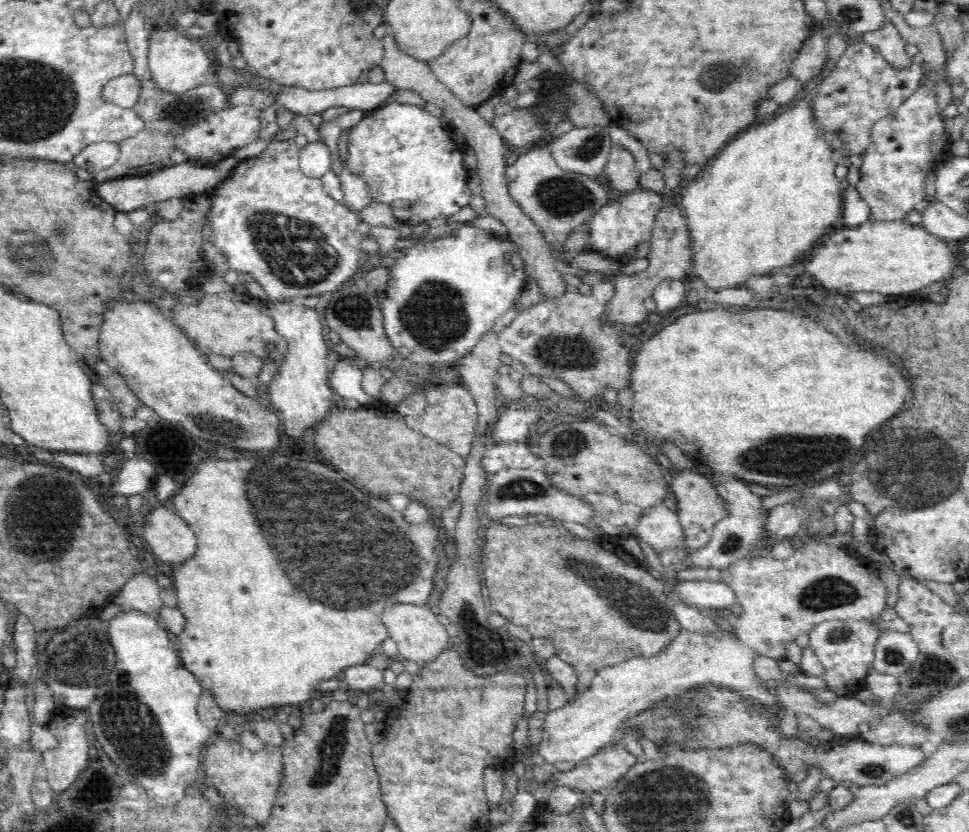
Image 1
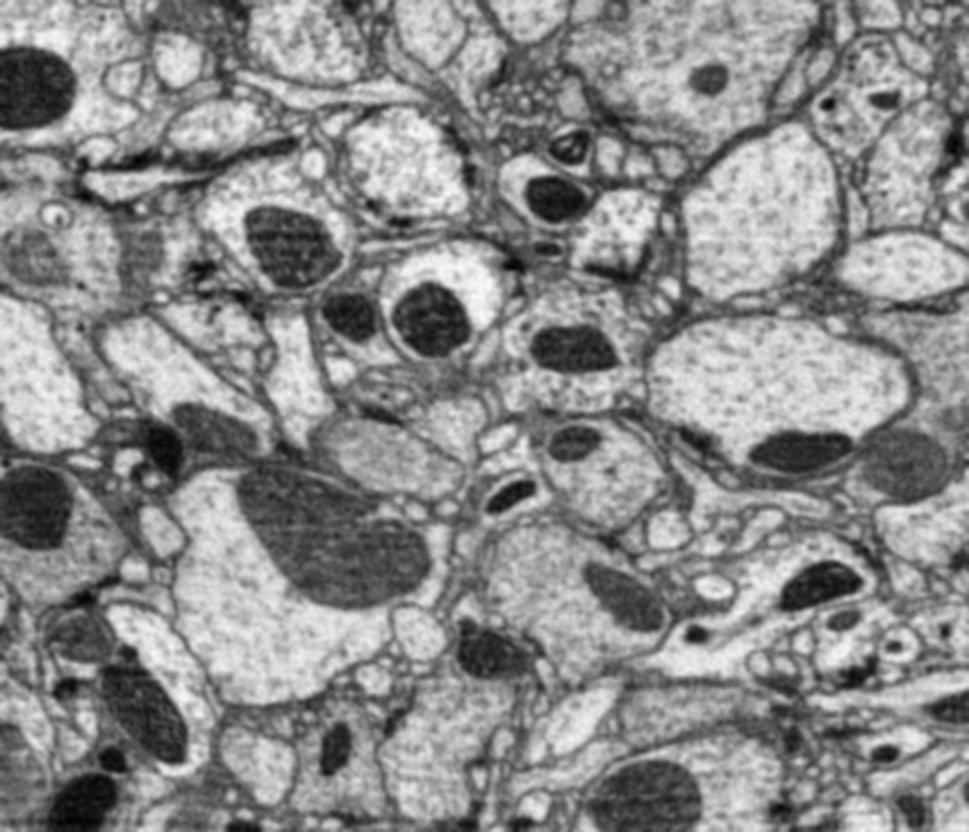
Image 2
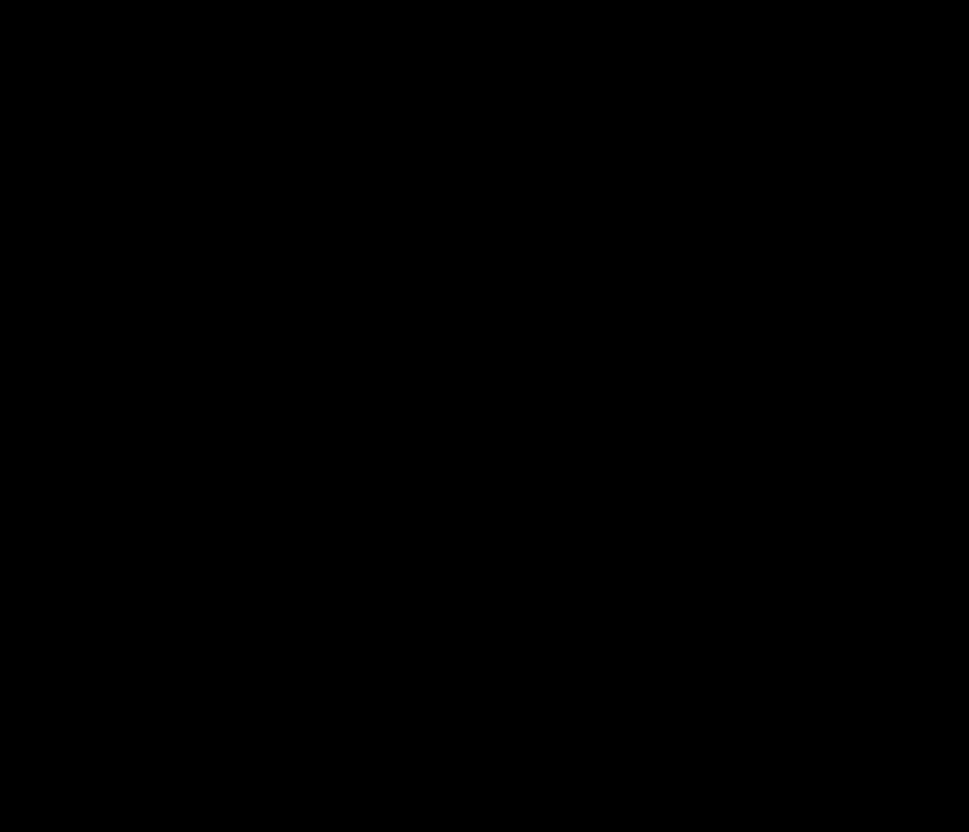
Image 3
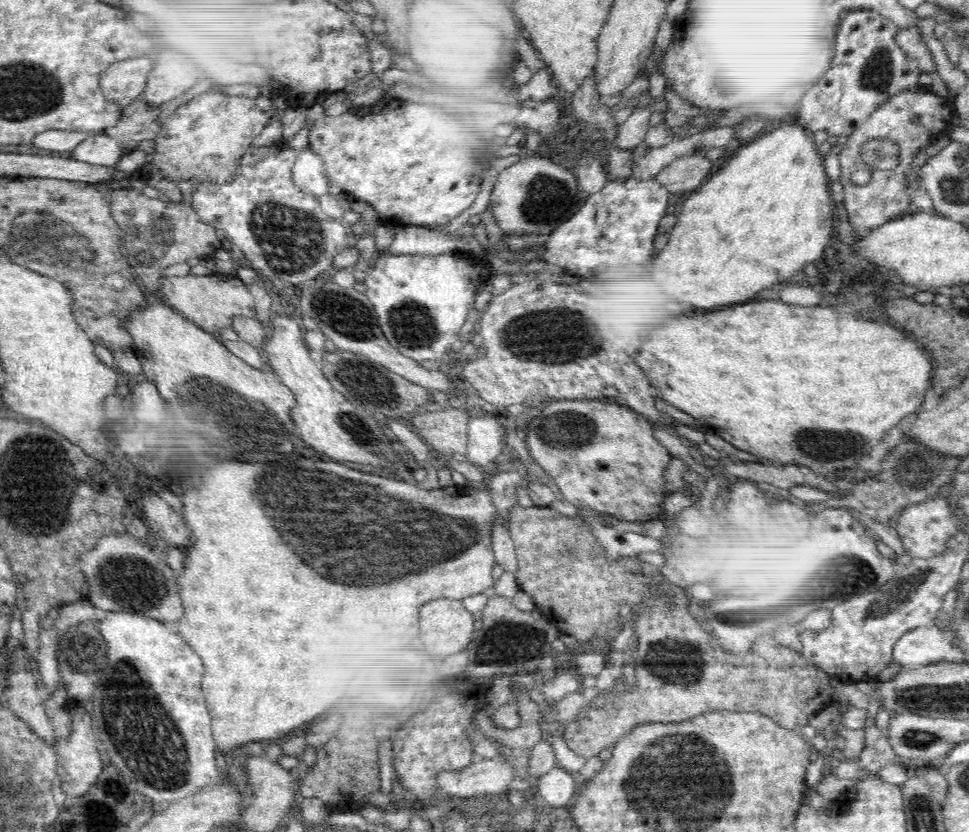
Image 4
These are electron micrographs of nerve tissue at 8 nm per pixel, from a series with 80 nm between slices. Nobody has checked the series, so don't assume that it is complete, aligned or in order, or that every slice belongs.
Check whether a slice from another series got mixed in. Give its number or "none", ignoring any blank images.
none

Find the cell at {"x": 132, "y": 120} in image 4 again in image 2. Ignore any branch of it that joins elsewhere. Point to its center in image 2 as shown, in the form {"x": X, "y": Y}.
{"x": 158, "y": 107}

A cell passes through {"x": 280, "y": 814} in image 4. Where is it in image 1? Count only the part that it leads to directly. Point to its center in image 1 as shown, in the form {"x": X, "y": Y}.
{"x": 250, "y": 779}

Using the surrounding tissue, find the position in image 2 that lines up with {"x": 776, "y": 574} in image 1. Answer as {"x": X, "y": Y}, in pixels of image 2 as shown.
{"x": 772, "y": 566}

